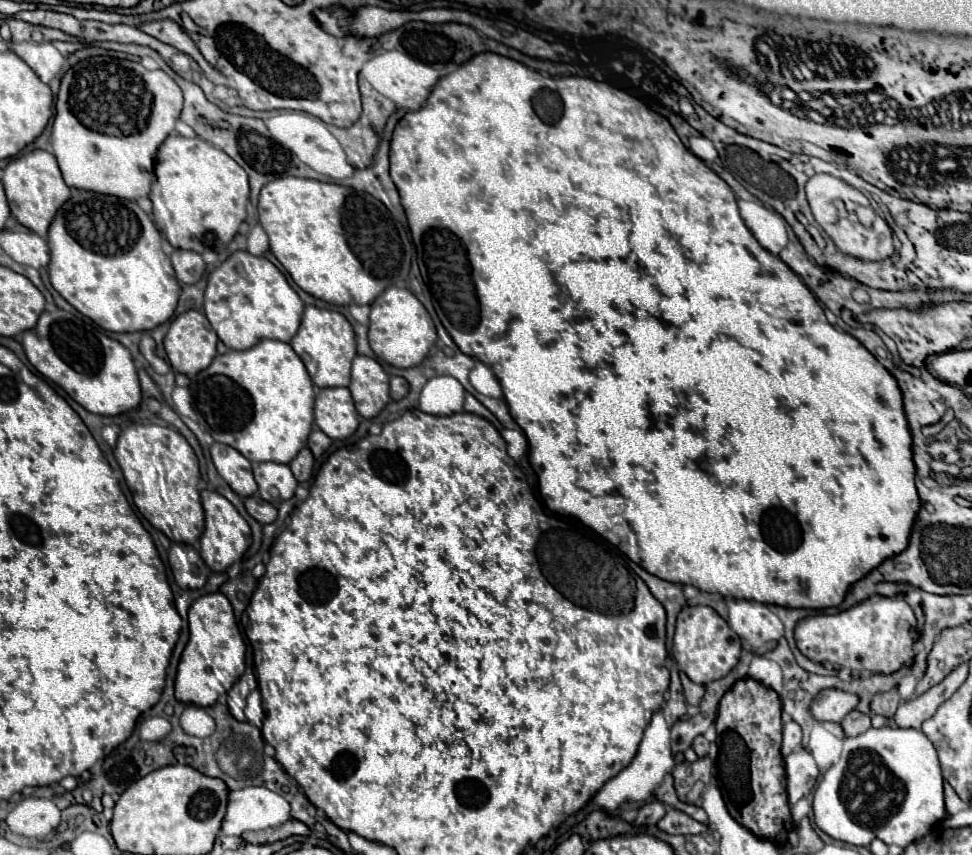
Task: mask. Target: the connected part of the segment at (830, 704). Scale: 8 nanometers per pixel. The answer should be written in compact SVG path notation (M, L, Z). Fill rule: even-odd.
M824 689L812 703L812 715L818 721L842 721L860 703L860 697L842 689Z

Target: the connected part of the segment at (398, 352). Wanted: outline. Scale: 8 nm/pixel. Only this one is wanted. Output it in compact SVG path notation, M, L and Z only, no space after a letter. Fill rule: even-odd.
M388 287L370 305L368 339L378 359L384 359L394 367L414 367L424 361L430 347L434 345L436 329L432 317L424 309L424 305L414 297L412 291L400 287Z

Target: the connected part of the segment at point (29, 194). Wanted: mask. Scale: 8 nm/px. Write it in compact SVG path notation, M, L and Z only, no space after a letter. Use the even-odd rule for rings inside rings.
M34 149L30 153L14 157L4 169L2 183L6 189L6 197L8 197L12 215L24 227L32 229L34 233L40 233L42 237L48 233L48 225L50 225L56 209L60 209L60 205L64 205L64 201L68 201L68 197L70 197L70 189L62 179L56 157L42 149Z

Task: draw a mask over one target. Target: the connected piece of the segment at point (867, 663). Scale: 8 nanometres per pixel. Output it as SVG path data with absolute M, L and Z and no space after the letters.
M872 595L854 607L840 611L836 615L812 615L796 623L794 639L798 649L816 663L832 663L848 669L868 669L872 673L894 673L902 665L914 659L914 629L916 617L910 605L896 597Z

